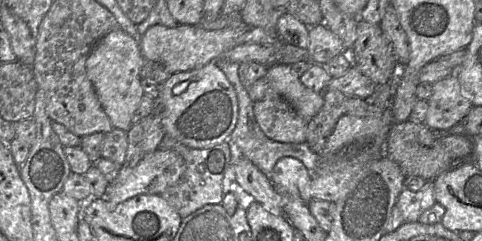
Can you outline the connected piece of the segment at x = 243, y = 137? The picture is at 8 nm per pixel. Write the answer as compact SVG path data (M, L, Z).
M223 55L217 58L216 62L221 70L224 72L226 78L233 86L238 101L238 119L234 130L232 131L228 142L230 143L230 151L239 153L241 156L250 160L257 168L259 168L266 175L270 175L276 162L283 157L289 156L300 160L309 172L314 175L315 168L318 161L318 154L311 150L307 142L302 143L283 143L274 141L268 138L260 126L258 125L254 116L254 102L249 97L247 89L242 85L238 69L240 64L226 60Z

